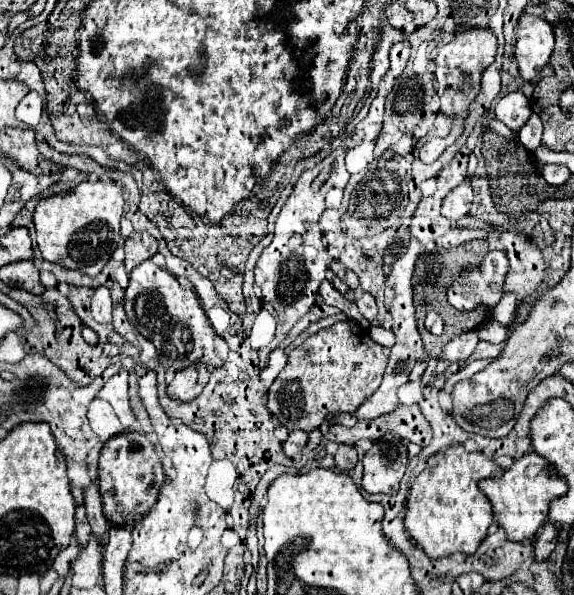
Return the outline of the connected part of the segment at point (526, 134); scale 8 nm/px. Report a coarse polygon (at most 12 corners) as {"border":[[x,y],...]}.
{"border":[[537,113],[517,133],[527,151],[541,145],[543,125]]}

